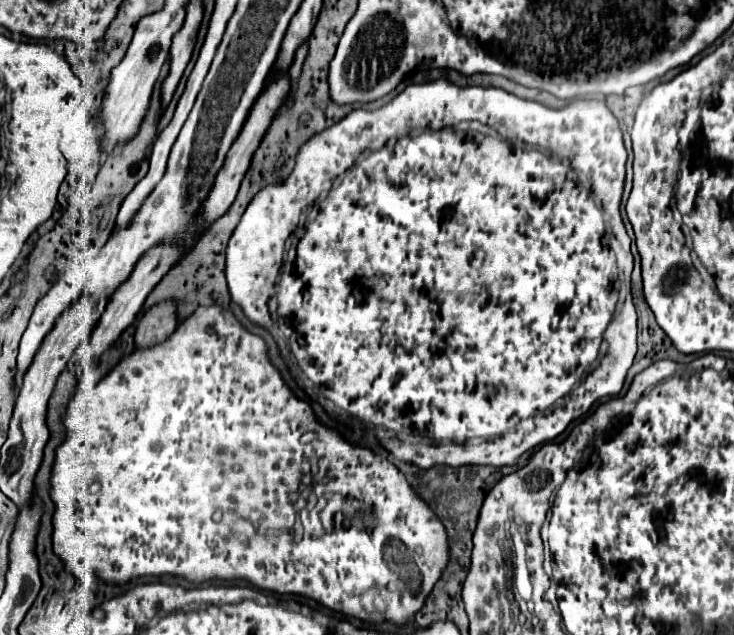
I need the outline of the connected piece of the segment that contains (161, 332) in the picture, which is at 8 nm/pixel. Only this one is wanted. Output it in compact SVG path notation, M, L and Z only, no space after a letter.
M160 303L152 307L148 313L142 315L142 319L136 325L136 349L150 349L156 343L166 341L172 335L172 331L176 331L176 327L178 321L174 303Z

